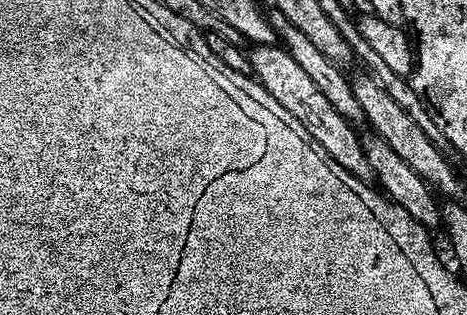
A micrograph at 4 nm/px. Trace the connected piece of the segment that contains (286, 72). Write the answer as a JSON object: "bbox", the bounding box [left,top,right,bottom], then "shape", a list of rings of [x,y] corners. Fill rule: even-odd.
{"bbox":[249,44,372,179],"shape":[[[279,44],[253,46],[250,51],[249,66],[257,73],[254,75],[261,87],[271,96],[275,96],[275,100],[279,100],[279,104],[283,104],[283,108],[287,108],[287,112],[291,112],[291,116],[295,116],[295,120],[299,120],[299,124],[303,124],[303,128],[311,132],[311,136],[334,162],[339,163],[344,170],[351,172],[356,178],[372,179],[371,164],[367,164],[367,156],[361,147],[358,131],[353,131],[356,130],[354,123],[343,120],[343,116],[335,112],[335,107],[329,103],[327,96],[319,92],[311,76],[303,72],[303,67],[290,56],[288,51]]]}

